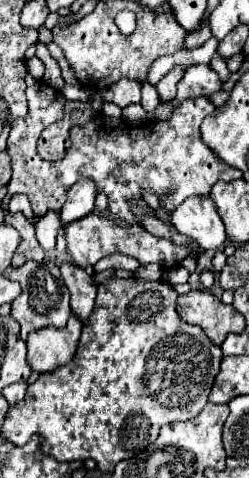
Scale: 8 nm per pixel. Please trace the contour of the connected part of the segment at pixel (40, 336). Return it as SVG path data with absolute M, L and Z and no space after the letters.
M72 314L62 330L50 326L30 332L26 344L28 364L32 366L32 370L44 374L48 370L56 370L62 364L68 364L76 354L82 326L82 320Z

